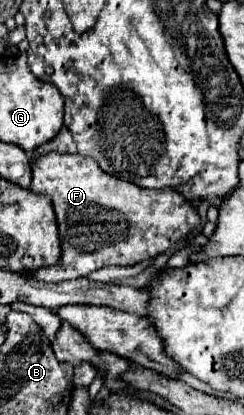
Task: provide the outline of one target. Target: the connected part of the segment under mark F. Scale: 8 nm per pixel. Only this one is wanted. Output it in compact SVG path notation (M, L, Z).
M50 152L34 160L30 190L52 198L60 230L60 260L50 268L26 272L28 278L42 282L64 282L106 266L132 266L156 258L200 224L196 208L178 190L148 190L118 180L80 154Z

